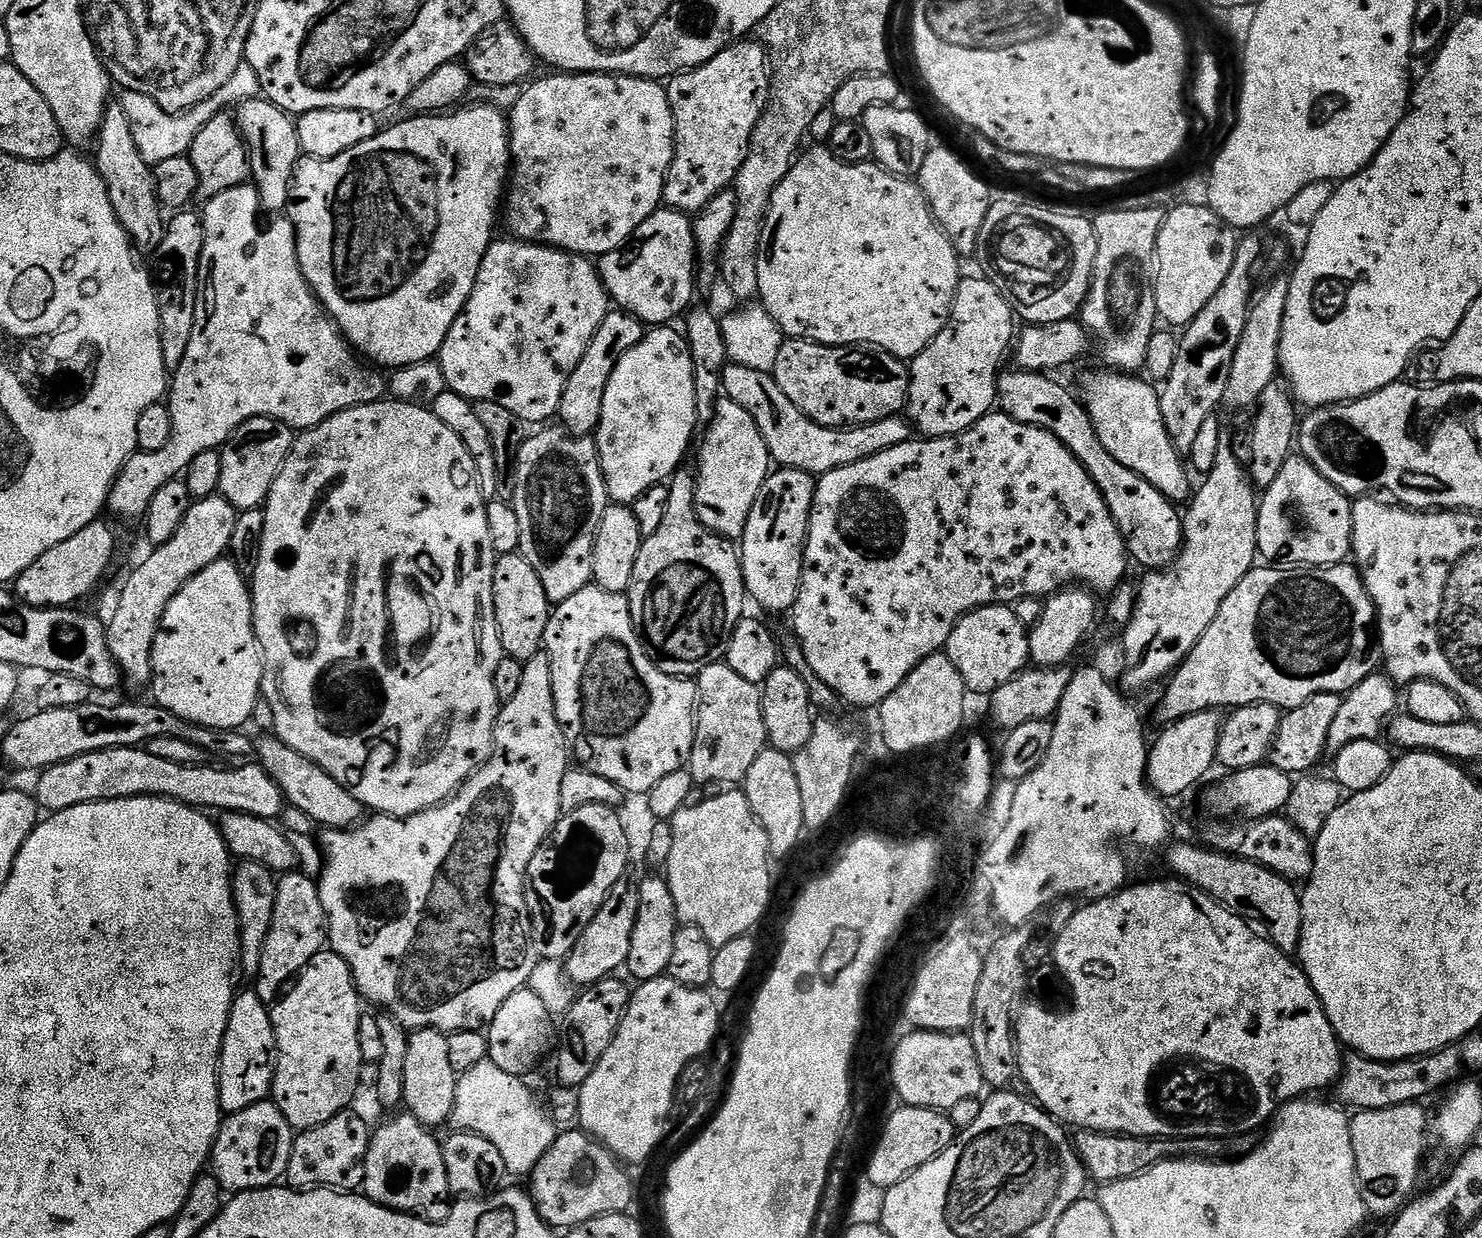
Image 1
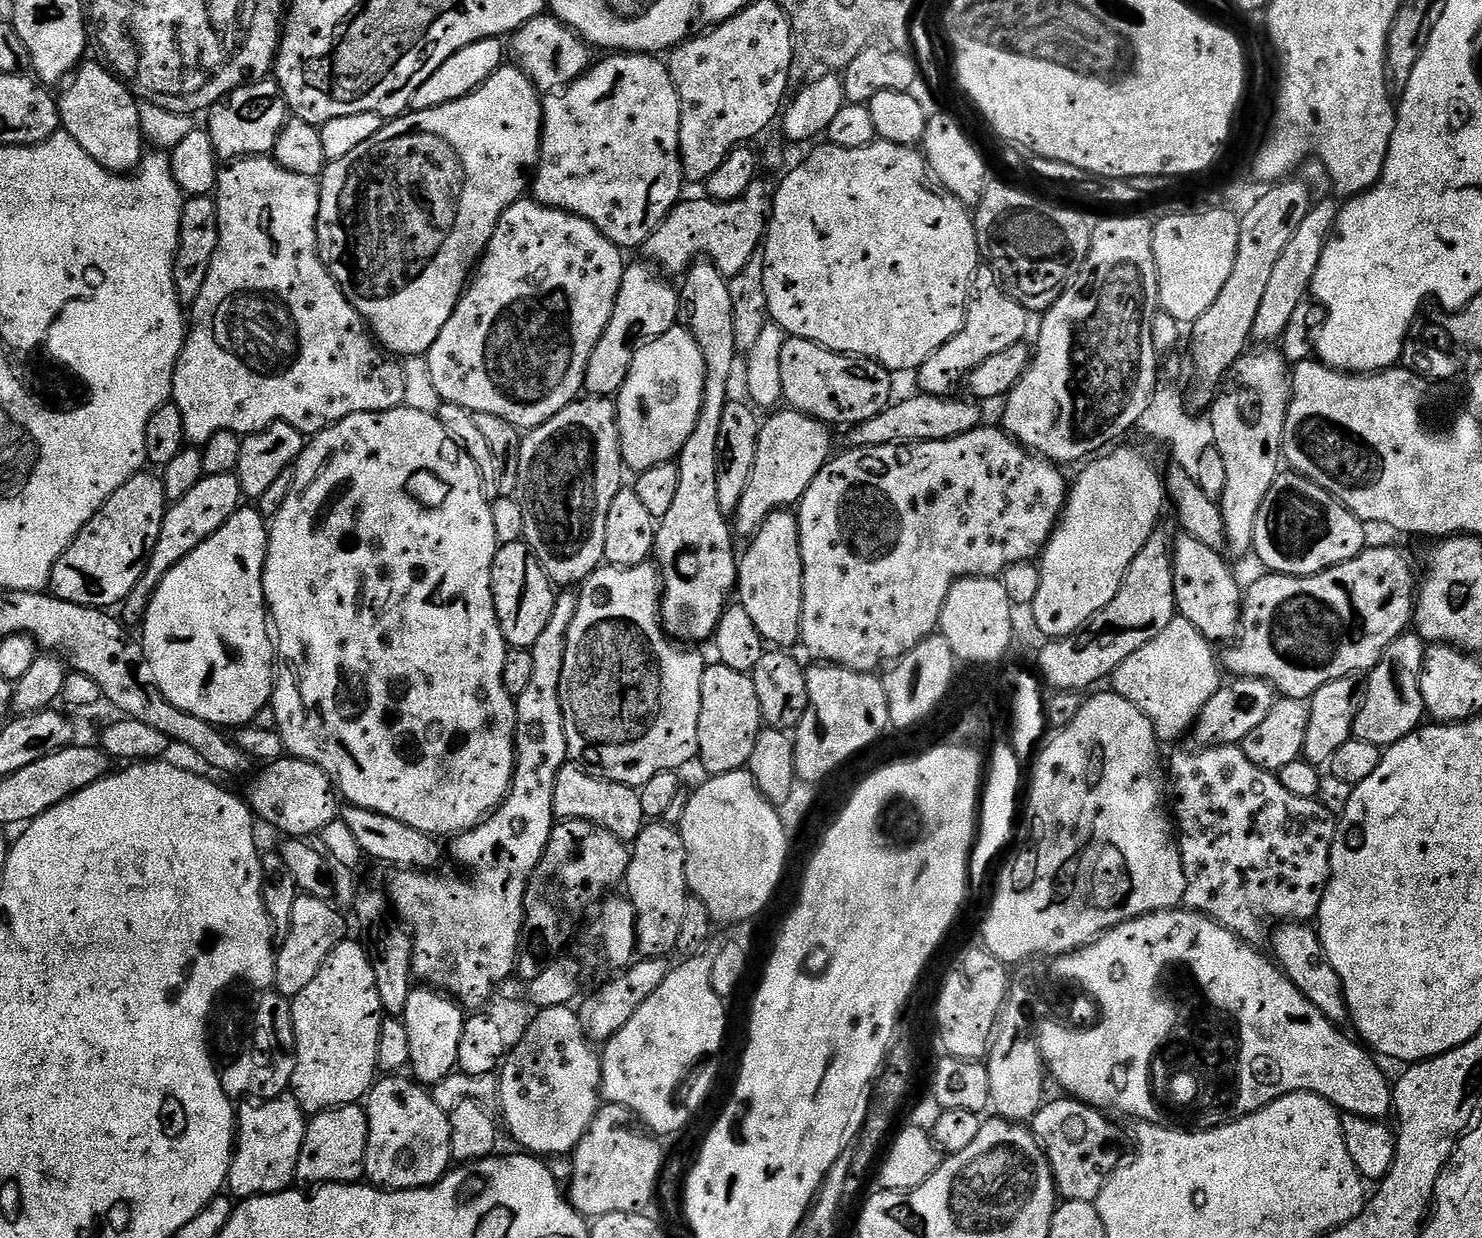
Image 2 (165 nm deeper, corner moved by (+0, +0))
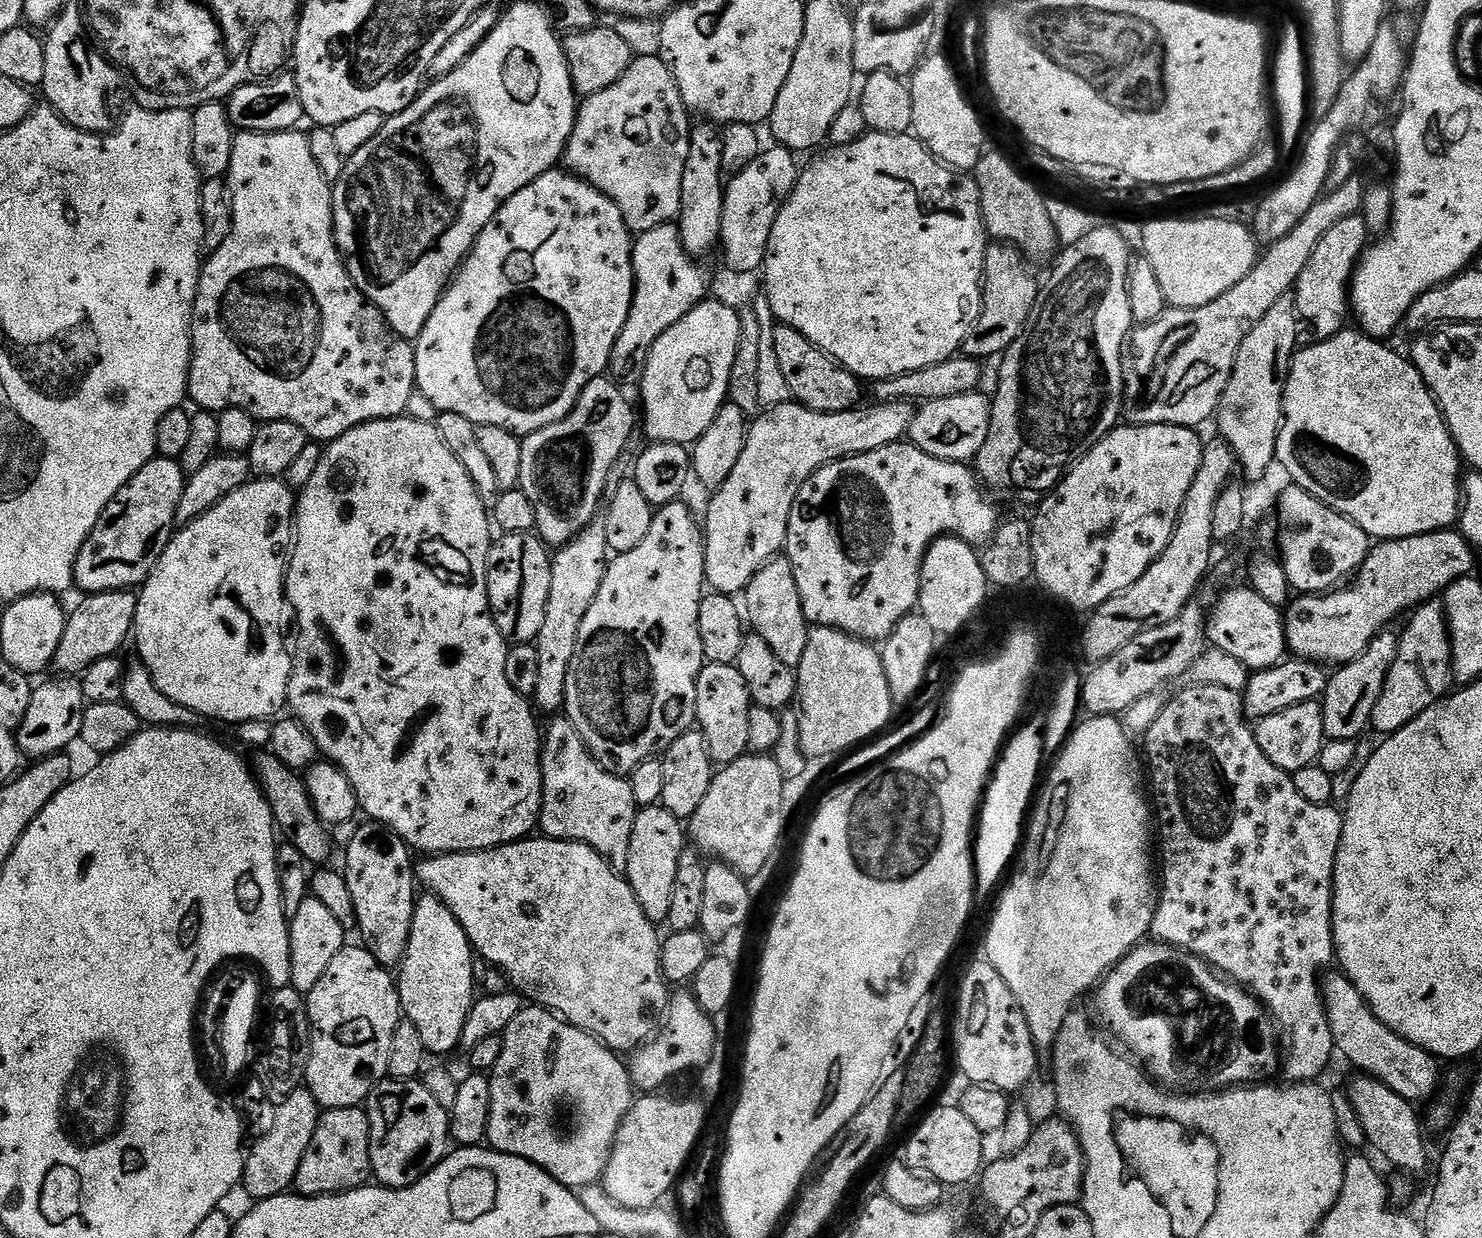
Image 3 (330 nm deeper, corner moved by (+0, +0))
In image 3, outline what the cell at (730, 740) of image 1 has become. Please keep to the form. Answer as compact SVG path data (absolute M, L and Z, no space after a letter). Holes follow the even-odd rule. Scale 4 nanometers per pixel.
M705 663L696 683L696 724L706 738L706 746L717 765L734 762L748 752L752 707L752 695L746 686L746 678L742 678L735 664Z

